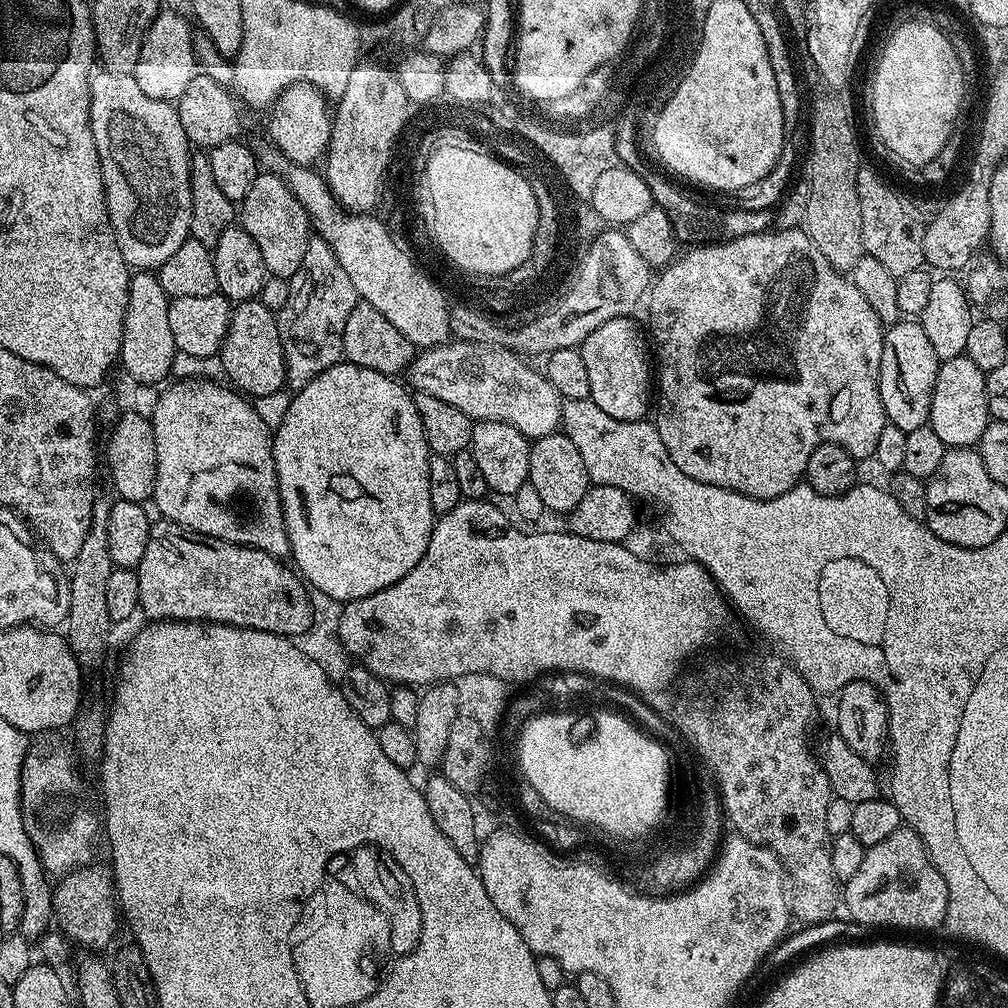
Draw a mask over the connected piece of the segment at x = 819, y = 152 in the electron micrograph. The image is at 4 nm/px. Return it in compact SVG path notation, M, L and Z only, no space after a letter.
M828 94L832 96L824 96L816 104L816 109L812 112L812 141L808 144L808 172L806 179L810 182L811 198L806 210L806 218L803 222L803 227L808 233L808 236L814 242L814 246L818 246L818 250L822 250L822 255L826 258L826 262L830 262L830 266L834 266L834 270L848 274L858 262L858 258L865 256L864 243L862 242L862 206L858 202L858 186L856 179L862 167L860 161L860 140L856 137L856 120L852 117L852 108L846 101L840 97L840 94Z

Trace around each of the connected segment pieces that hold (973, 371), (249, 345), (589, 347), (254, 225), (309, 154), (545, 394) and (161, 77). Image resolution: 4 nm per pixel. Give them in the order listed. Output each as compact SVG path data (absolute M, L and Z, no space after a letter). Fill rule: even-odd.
M965 355L943 361L934 382L930 406L930 427L948 448L970 448L979 445L986 426L990 423L986 406L986 373L978 370Z
M258 298L254 300L241 300L233 307L228 333L224 339L224 345L220 347L218 357L224 367L223 375L226 377L226 380L227 378L229 380L227 380L227 383L245 397L272 396L280 387L282 389L285 387L284 339L278 334L276 317L277 313L266 310L266 306L262 306L262 302Z
M619 316L610 322L602 322L602 326L598 326L598 330L589 334L579 346L586 375L590 377L590 398L596 403L598 410L606 410L610 418L619 420L645 419L650 412L648 395L651 392L653 395L654 392L650 344L642 328L640 333L640 328L634 321L632 316Z
M261 171L250 182L246 198L238 204L238 224L254 238L258 251L262 253L264 271L268 276L277 276L289 281L292 275L302 266L306 246L310 239L310 221L302 202L294 198L290 186L272 172Z
M291 84L291 86L278 97L272 105L268 116L268 136L273 145L280 149L280 153L290 162L305 166L316 166L325 159L328 143L332 138L333 109L328 108L329 101L323 92L319 92L313 84Z
M447 343L438 345L437 352L421 351L406 369L406 384L416 392L434 394L442 402L450 402L473 422L489 420L506 422L527 436L529 441L549 436L562 424L562 401L550 386L543 371L531 368L527 359L520 359L507 351L488 352L484 345L451 347Z
M162 10L154 18L154 22L142 42L142 50L136 63L134 75L138 87L150 98L158 98L169 102L177 101L186 90L186 86L190 86L190 82L198 74L194 51L194 28L189 17L185 16Z

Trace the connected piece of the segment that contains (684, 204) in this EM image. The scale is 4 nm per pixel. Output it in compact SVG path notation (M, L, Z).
M663 171L647 173L644 176L646 186L650 186L655 207L660 208L670 218L670 226L674 226L677 241L684 246L703 246L705 244L725 244L738 238L746 238L750 234L769 231L774 224L774 216L764 208L756 208L751 212L748 208L719 208L708 200L699 200L679 188L679 183L671 184Z

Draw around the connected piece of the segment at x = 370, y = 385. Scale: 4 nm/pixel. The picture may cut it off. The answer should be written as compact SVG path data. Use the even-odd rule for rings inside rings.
M341 362L322 370L322 374L315 376L310 383L302 386L293 396L280 420L280 425L275 425L272 438L272 457L274 470L278 478L278 490L282 502L282 514L286 522L288 535L288 550L291 563L295 571L313 589L317 588L324 596L332 600L347 602L366 598L370 594L378 594L378 590L386 590L386 586L394 586L426 554L426 546L432 537L434 513L430 506L430 453L426 434L422 430L422 418L418 418L416 401L413 393L399 379L382 374L378 370L366 370L357 364Z

